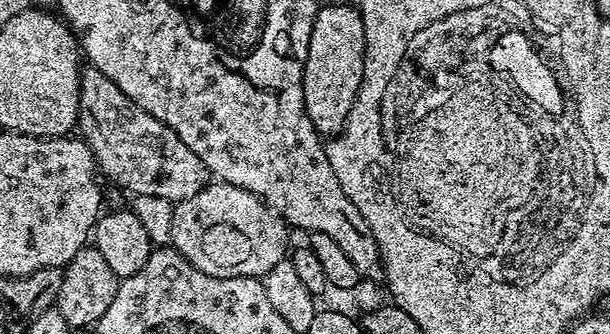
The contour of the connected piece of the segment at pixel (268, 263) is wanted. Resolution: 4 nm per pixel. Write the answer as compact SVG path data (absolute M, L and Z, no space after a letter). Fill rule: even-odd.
M209 183L197 195L174 202L171 211L171 243L197 271L214 277L262 278L288 252L289 226L260 197L236 185Z

